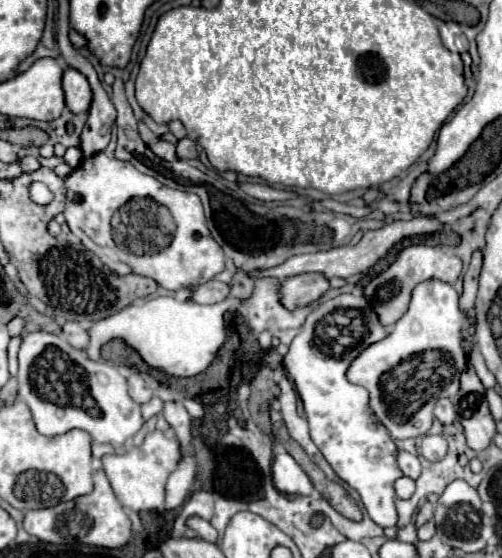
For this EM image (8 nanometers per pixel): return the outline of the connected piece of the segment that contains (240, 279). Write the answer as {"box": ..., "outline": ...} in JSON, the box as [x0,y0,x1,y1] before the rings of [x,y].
{"box":[231,271,253,301],"outline":[[[237,271],[231,283],[231,295],[241,301],[247,301],[253,295],[253,281],[245,275],[245,271]]]}

